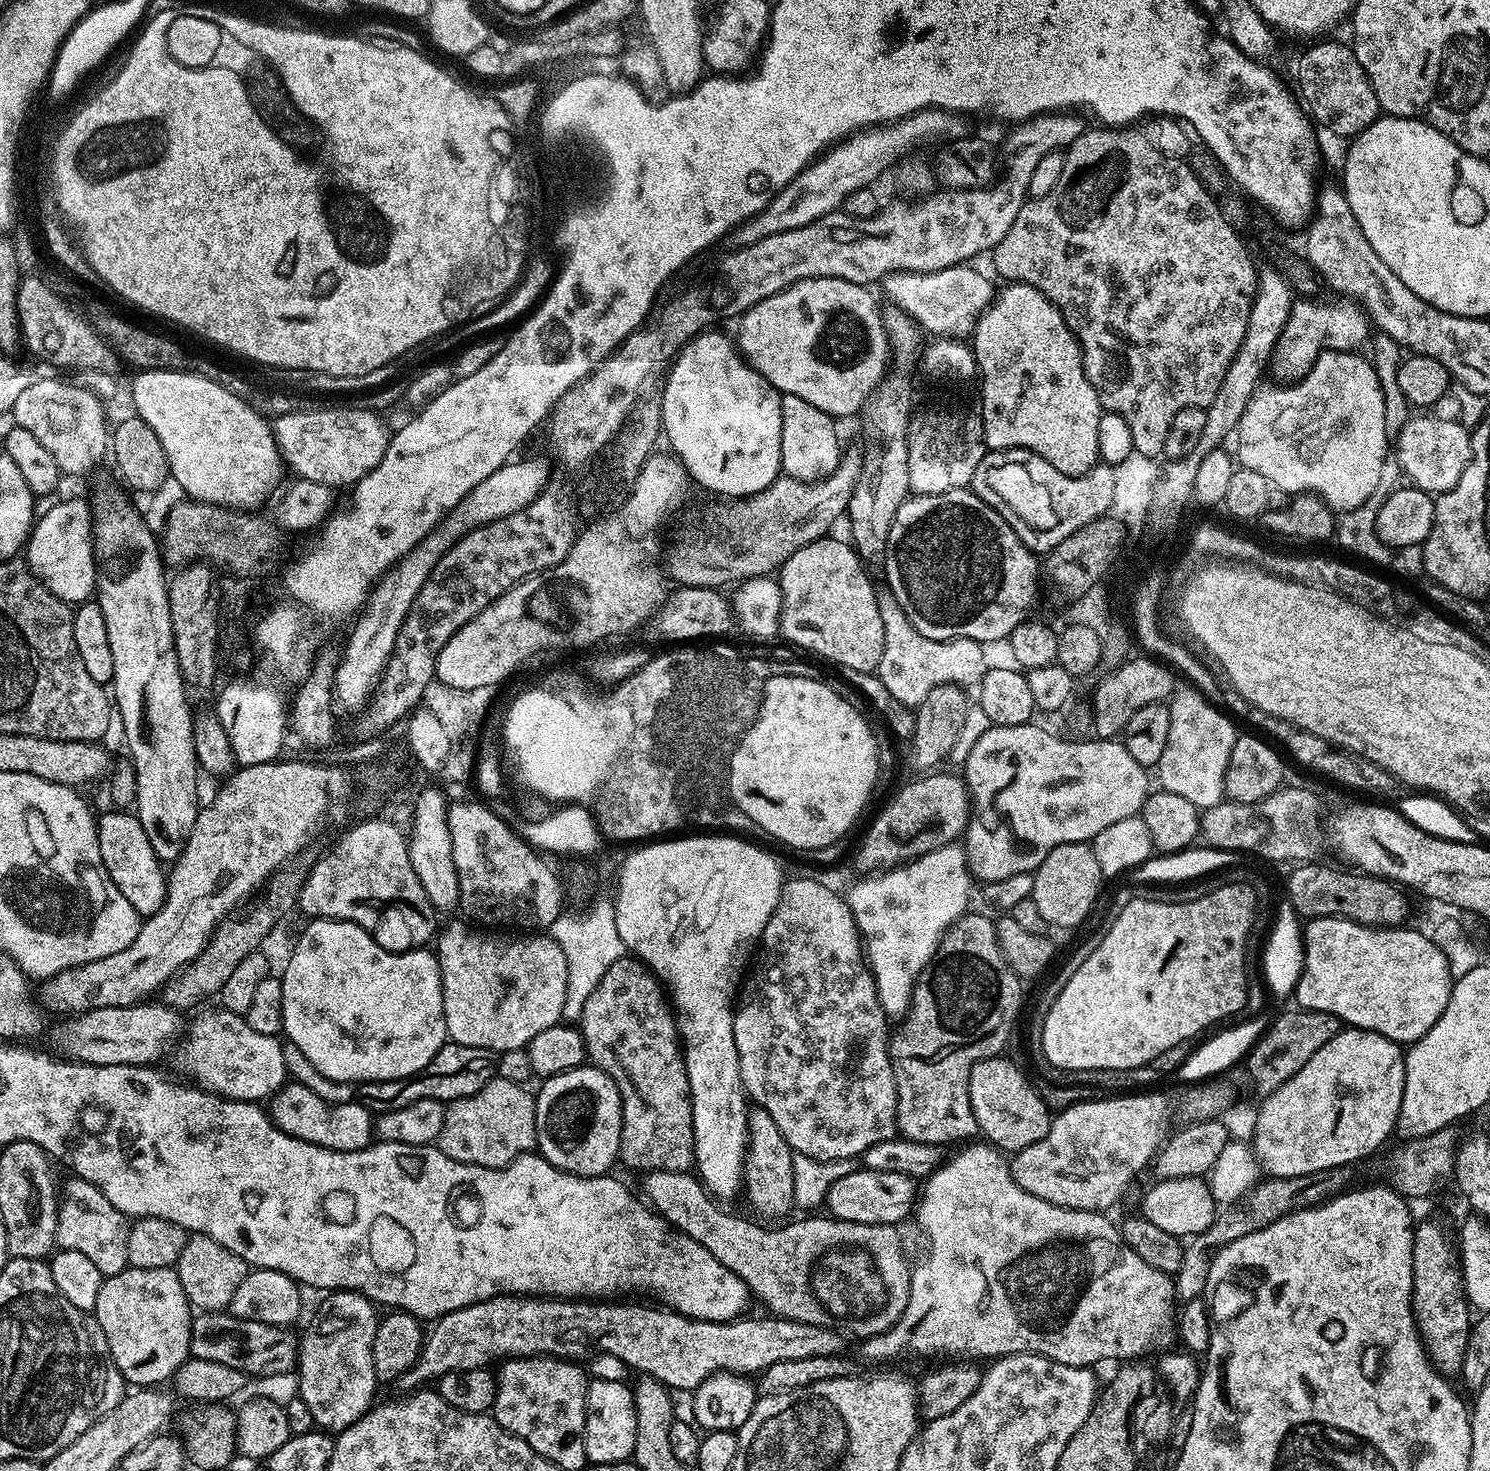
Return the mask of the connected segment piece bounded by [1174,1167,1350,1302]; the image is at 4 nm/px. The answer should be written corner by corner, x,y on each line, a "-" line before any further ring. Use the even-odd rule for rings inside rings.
1347,1167
1328,1168
1324,1172
1315,1172
1309,1176
1281,1176
1266,1178
1244,1197
1243,1206
1232,1206
1221,1211
1211,1226
1200,1236
1191,1237
1183,1245
1181,1268
1174,1275
1177,1301
1199,1300
1204,1296
1206,1282
1210,1278
1210,1266
1214,1258
1230,1242
1242,1238
1246,1234
1254,1234
1254,1230
1262,1230
1278,1218
1295,1212
1297,1208
1310,1208
1314,1204
1322,1204
1325,1200
1345,1191
1349,1187

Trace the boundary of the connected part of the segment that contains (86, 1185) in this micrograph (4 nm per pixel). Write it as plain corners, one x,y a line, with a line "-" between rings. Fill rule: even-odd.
79,1178
63,1181
60,1213
56,1223
55,1247
60,1250
78,1250
86,1254
104,1277
113,1276
129,1267
128,1239
130,1238
130,1220
117,1208
110,1206
110,1198
102,1194
90,1182

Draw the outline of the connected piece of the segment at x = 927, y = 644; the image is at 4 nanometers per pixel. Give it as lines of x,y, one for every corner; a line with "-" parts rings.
884,590
877,595
878,614
882,614
882,630
884,631
884,645
882,646
882,662
878,675
882,686
898,698
907,708
917,709
934,690
943,684
957,684
965,690
975,689
988,673
989,661
984,661
985,645
973,638
970,640
946,640
933,638
921,629
915,628
906,618
902,606
892,596
891,591

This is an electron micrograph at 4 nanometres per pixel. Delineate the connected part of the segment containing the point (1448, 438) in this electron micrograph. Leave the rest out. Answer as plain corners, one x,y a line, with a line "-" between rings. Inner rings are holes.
1416,414
1413,420
1408,420
1400,428
1400,433
1394,436
1394,460
1400,463
1402,471
1408,475
1407,483
1414,488
1420,488
1429,494
1449,492
1462,478
1462,470
1472,457
1472,432
1460,423
1459,419
1447,420
1444,416
1428,416
1432,414

